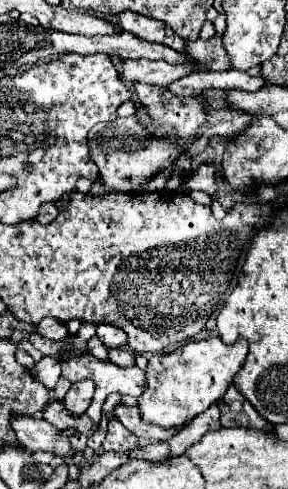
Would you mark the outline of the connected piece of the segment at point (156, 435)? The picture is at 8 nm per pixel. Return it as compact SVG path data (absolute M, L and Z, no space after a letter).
M122 403L114 407L114 417L128 431L132 431L136 437L142 437L142 439L148 439L148 441L166 441L176 433L176 429L162 429L162 427L144 423L140 419L140 411L136 407L128 407L128 405L122 405Z

